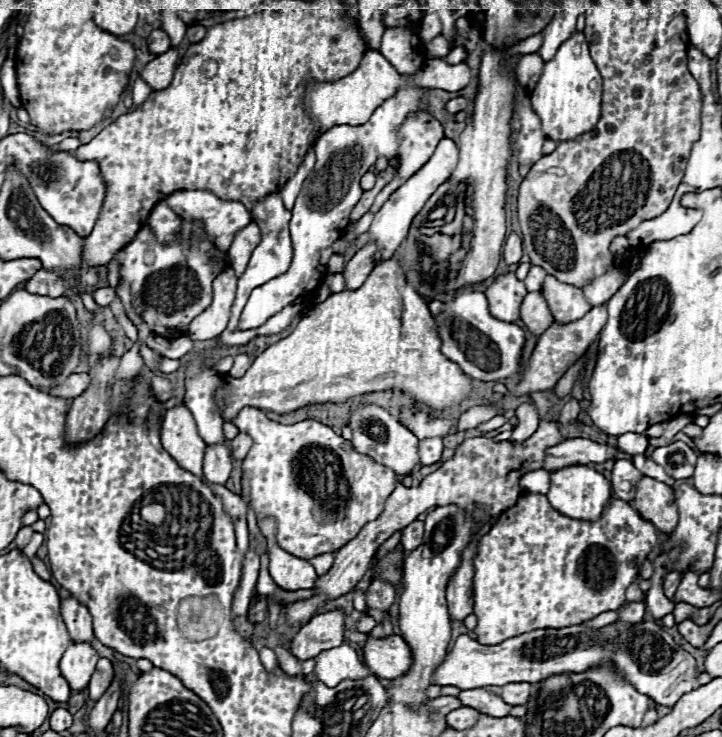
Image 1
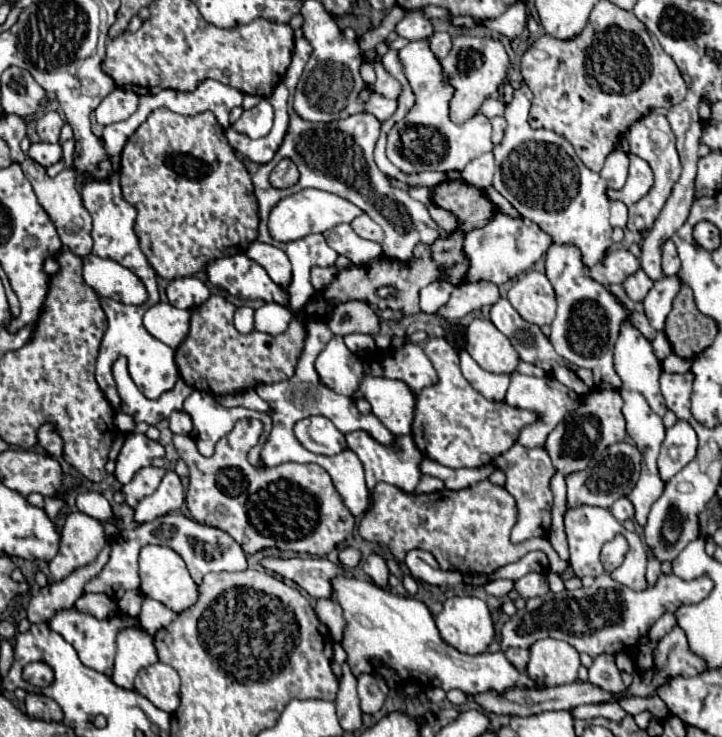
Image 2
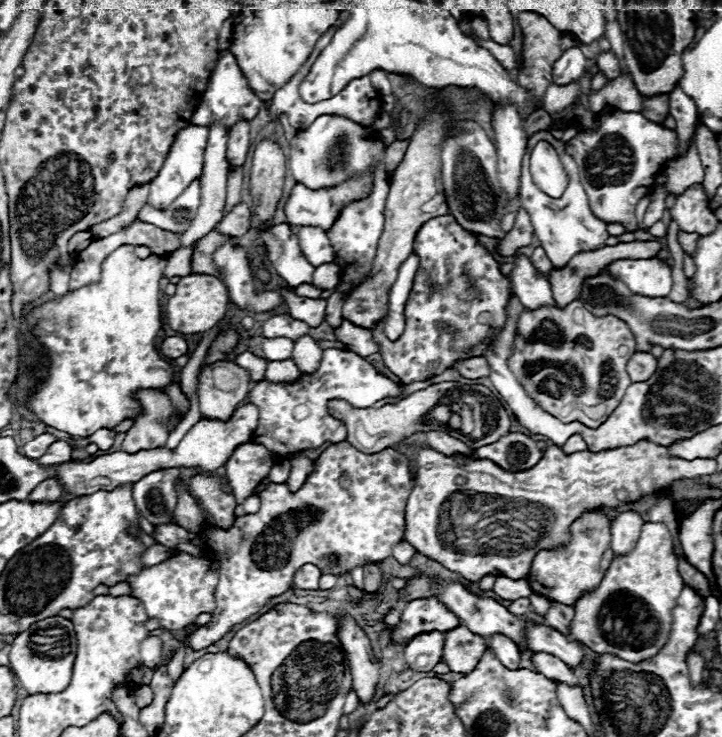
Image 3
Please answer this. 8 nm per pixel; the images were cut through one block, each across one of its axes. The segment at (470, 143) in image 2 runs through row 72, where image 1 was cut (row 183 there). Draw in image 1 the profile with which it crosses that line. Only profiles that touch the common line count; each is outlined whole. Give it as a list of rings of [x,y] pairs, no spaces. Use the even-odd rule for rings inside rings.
[[[450,138],[440,140],[432,158],[410,180],[406,180],[390,196],[390,200],[374,214],[374,220],[372,220],[368,234],[370,234],[370,242],[378,244],[378,250],[382,252],[382,260],[388,260],[390,256],[396,254],[396,250],[400,248],[400,244],[404,242],[404,238],[408,234],[408,228],[410,228],[410,222],[414,220],[414,216],[424,208],[426,200],[434,194],[434,190],[450,178],[450,172],[454,172],[456,166],[458,166],[458,146],[456,146],[456,142],[450,140]]]

